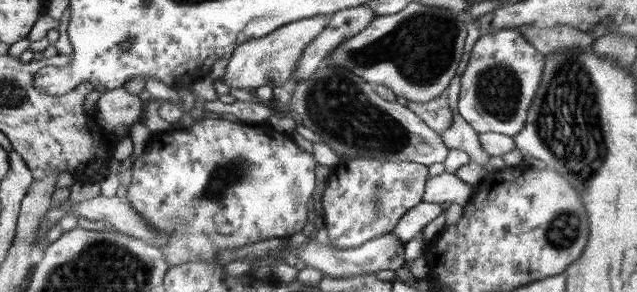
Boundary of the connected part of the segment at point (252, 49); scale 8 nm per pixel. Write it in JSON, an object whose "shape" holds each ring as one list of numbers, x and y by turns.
{"shape":[[313,16,275,28,269,35,259,39,250,39,235,48,224,76,220,79,230,89,255,90,261,86,287,87,289,80,301,60,303,50,323,31,328,22,327,17]]}

